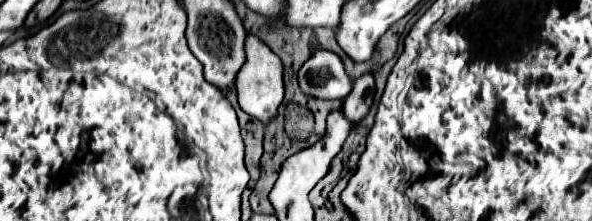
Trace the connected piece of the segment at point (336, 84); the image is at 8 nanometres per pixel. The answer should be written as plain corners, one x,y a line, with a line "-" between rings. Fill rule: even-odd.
317,50
299,70
305,94
323,100
345,100
353,88
341,58
329,50

